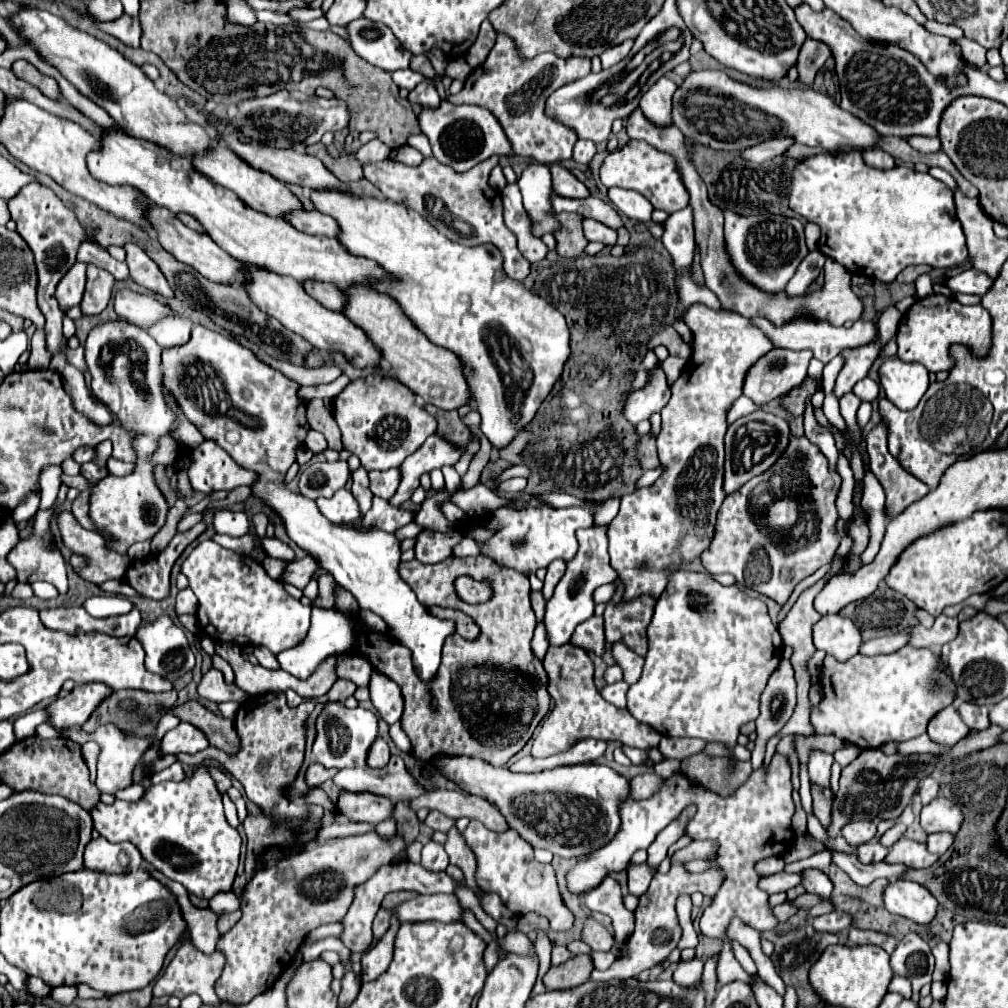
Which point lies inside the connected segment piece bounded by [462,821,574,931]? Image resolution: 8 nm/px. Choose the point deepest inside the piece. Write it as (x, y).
(505, 863)

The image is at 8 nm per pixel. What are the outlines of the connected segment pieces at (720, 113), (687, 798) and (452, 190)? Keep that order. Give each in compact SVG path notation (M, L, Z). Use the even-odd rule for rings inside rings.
M692 71L672 99L672 125L714 151L742 151L766 139L790 137L796 143L836 151L850 145L872 149L878 133L858 117L842 111L828 95L812 87L752 87L730 79L724 71Z
M774 753L768 765L762 765L760 769L752 771L752 775L744 785L740 785L732 795L722 797L716 791L704 787L700 781L688 777L686 773L676 771L664 781L664 785L650 799L626 801L620 805L620 819L622 819L620 831L608 845L578 859L578 863L566 873L568 891L574 895L584 895L596 889L608 875L624 871L638 849L648 849L656 839L656 835L666 825L670 825L674 819L680 817L682 809L694 805L696 813L686 823L684 835L688 835L692 841L716 841L718 849L714 855L714 863L716 863L716 869L722 871L724 875L718 893L714 895L712 903L704 909L700 917L700 931L706 937L716 937L716 939L722 939L724 943L720 951L720 961L718 961L718 983L726 985L732 981L744 981L750 985L752 977L736 961L726 929L734 917L742 919L746 925L758 929L760 933L772 931L778 925L778 919L774 917L768 905L770 895L758 887L758 881L762 875L756 871L756 863L768 857L784 855L784 851L794 839L794 831L792 831L792 815L794 815L792 791L794 789L792 789L790 777L792 777L792 771L790 771L788 757ZM772 843L778 843L778 849L770 849Z
M424 157L424 161L416 167L400 163L400 161L384 159L380 163L366 165L364 177L372 185L376 185L386 199L402 201L412 211L418 211L418 215L426 217L448 239L460 245L466 245L466 247L476 247L476 245L486 245L486 243L498 247L502 251L504 271L508 273L508 277L522 281L530 273L530 263L518 251L514 233L504 225L504 217L502 217L504 207L502 207L500 193L488 185L488 175L494 165L498 165L498 157L490 157L462 175L454 175L450 167L442 167L442 163L438 163L434 157ZM436 199L444 203L444 209L448 211L446 217L434 217L430 213Z

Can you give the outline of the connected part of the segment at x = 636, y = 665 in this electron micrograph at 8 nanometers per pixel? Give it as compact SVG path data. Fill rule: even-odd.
M614 643L612 645L612 655L616 659L616 663L624 669L624 681L628 685L634 685L640 675L642 675L642 667L644 667L644 657L636 655L632 649L628 649L624 643Z

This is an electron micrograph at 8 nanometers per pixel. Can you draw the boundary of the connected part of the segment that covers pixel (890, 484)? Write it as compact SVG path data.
M878 423L878 427L870 431L866 451L870 455L870 469L886 493L886 509L890 517L902 513L908 505L930 491L922 481L902 469L902 465L888 453L884 423Z

